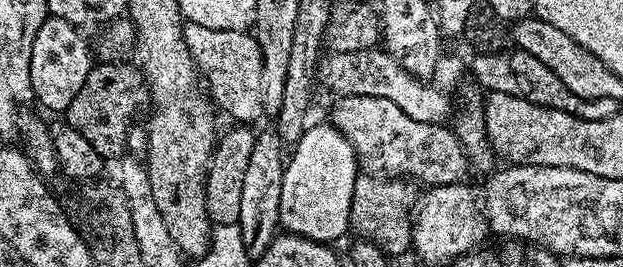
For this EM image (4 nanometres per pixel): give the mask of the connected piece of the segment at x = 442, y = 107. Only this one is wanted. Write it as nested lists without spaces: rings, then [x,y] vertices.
[[[381,46],[326,55],[319,64],[319,80],[337,96],[387,98],[387,102],[395,102],[407,118],[415,118],[415,122],[445,124],[450,119],[451,100],[439,89],[432,88],[429,82],[403,70],[401,64]]]

